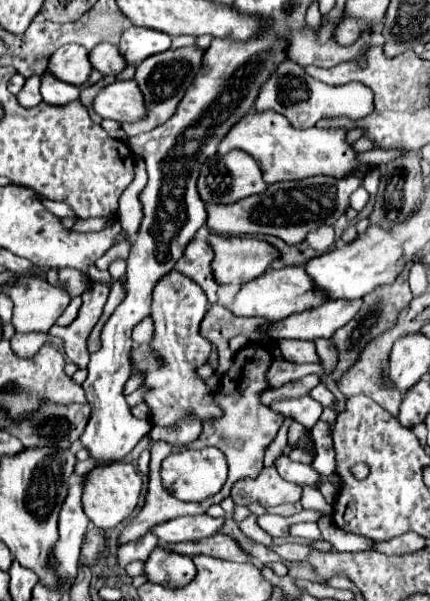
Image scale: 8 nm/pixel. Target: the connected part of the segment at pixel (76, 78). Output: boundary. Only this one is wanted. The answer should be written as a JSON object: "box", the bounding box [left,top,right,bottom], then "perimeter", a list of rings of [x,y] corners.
{"box":[47,45,93,85],"perimeter":[[[63,45],[59,47],[51,57],[47,67],[51,69],[51,73],[55,73],[55,77],[59,77],[59,81],[67,81],[71,85],[83,85],[93,67],[89,63],[89,51],[81,45]]]}

